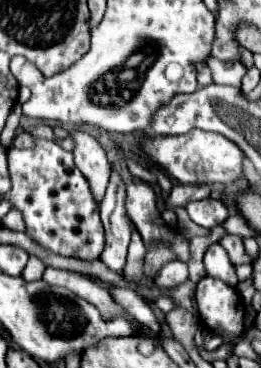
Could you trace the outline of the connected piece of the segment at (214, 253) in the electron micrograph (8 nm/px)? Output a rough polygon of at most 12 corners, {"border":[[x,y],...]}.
{"border":[[213,244],[205,252],[207,274],[237,286],[235,266],[225,248]]}

